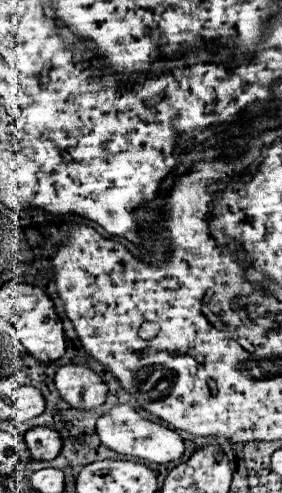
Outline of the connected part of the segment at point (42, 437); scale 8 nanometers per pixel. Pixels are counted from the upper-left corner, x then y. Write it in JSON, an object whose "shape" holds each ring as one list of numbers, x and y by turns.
{"shape":[[42,426,26,432,26,444,30,450,30,458,38,462,54,460,62,448,62,440,58,432,50,428,42,428]]}

